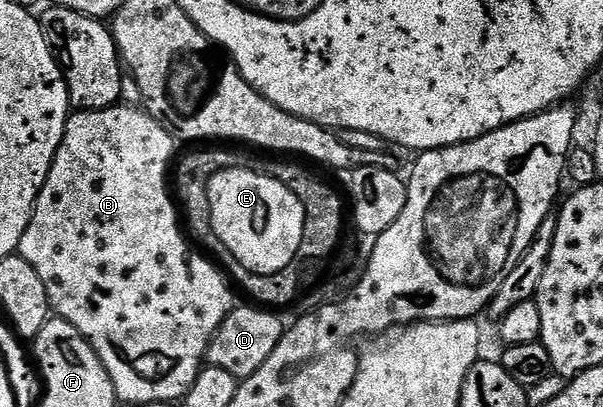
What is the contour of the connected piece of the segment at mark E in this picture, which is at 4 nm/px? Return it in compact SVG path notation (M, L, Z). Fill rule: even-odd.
M243 165L225 169L209 181L209 209L215 236L223 242L228 255L237 257L237 261L245 265L245 269L249 269L252 275L272 275L296 262L307 214L303 208L303 200L288 187L271 175L250 171Z

